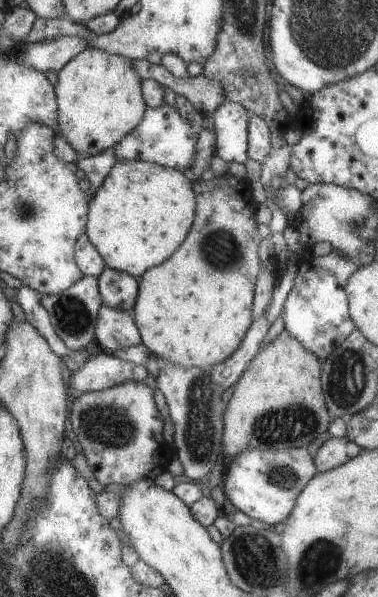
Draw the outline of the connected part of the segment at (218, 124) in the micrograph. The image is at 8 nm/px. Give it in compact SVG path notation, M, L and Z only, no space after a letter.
M223 100L212 112L214 155L226 162L244 163L247 149L248 111L237 102Z

